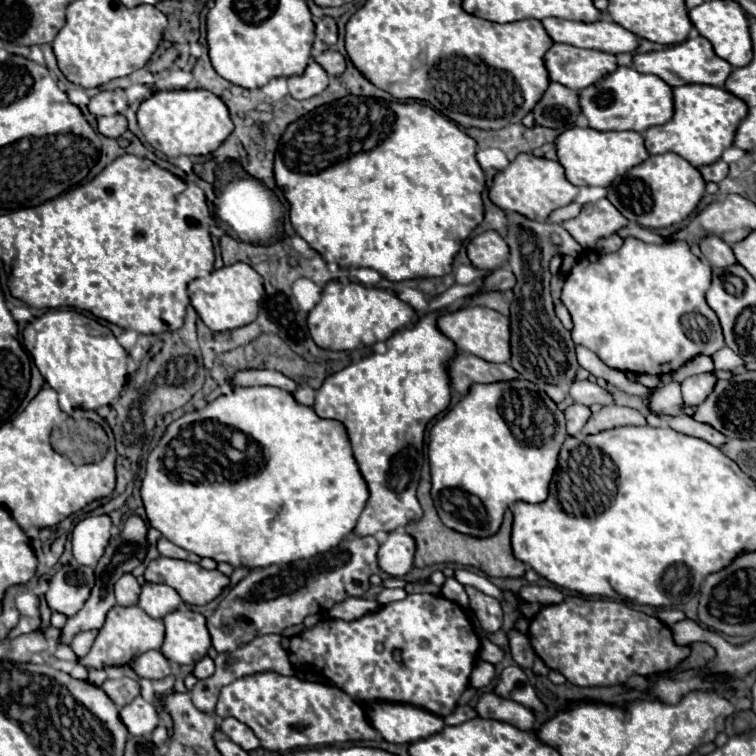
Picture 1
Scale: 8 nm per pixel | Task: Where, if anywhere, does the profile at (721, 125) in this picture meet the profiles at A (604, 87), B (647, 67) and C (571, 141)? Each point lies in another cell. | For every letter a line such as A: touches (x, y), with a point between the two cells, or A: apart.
A: touches (666, 121)
B: touches (699, 83)
C: touches (644, 144)

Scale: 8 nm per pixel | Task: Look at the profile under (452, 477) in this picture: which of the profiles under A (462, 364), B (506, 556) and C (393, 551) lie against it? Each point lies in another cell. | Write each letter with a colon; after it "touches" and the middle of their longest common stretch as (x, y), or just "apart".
A: touches (488, 383)
B: touches (450, 527)
C: apart

